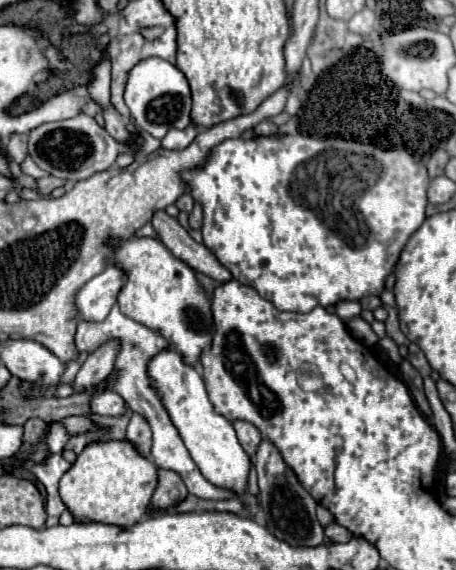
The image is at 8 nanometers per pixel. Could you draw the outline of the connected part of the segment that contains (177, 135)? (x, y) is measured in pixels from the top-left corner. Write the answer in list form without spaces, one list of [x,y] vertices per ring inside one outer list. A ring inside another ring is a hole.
[[[188,126],[188,128],[184,128],[184,130],[172,128],[172,130],[162,138],[162,148],[166,148],[166,150],[182,150],[182,148],[186,148],[194,138],[196,138],[196,128],[194,128],[194,126]]]

